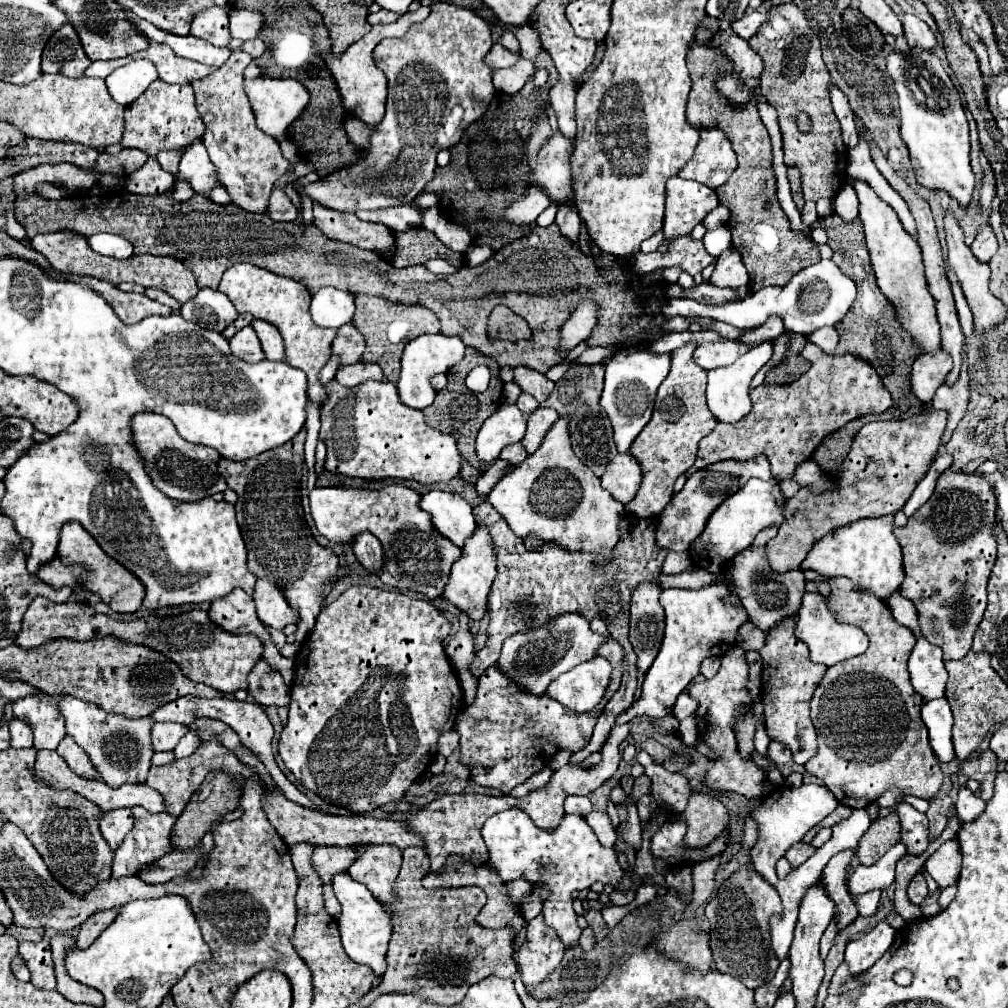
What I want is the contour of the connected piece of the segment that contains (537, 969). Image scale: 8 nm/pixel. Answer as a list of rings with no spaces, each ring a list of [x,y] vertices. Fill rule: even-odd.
[[[543,913],[527,925],[527,937],[521,945],[521,951],[515,955],[515,961],[521,967],[523,983],[533,987],[541,983],[563,959],[565,945],[559,939],[557,931],[543,921]]]

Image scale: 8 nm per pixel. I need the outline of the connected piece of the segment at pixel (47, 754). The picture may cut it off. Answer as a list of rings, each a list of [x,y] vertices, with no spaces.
[[[37,751],[37,763],[35,763],[35,773],[51,787],[57,789],[71,789],[77,791],[77,779],[79,775],[69,771],[67,763],[61,759],[57,751]]]

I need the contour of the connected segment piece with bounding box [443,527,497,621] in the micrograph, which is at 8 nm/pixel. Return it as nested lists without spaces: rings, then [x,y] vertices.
[[[477,527],[473,537],[465,543],[461,557],[453,563],[451,579],[443,591],[443,599],[447,599],[465,615],[469,615],[473,621],[479,621],[487,609],[487,593],[495,575],[497,575],[497,569],[495,569],[493,547],[489,543],[489,533],[485,533],[485,527]]]

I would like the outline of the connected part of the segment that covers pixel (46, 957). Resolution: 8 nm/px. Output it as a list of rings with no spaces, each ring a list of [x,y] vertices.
[[[47,939],[19,943],[19,955],[27,961],[31,971],[31,983],[37,989],[55,989],[53,959]]]

